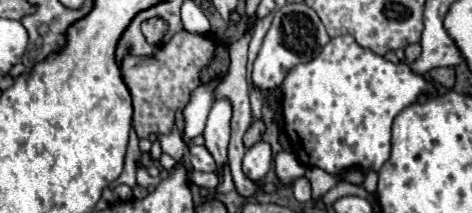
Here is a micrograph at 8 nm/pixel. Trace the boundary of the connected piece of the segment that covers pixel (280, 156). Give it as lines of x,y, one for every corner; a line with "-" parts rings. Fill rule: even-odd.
278,152
274,158
274,168
276,168
276,176
280,184
284,186
290,186
294,180
304,176
306,172
306,168
290,152

